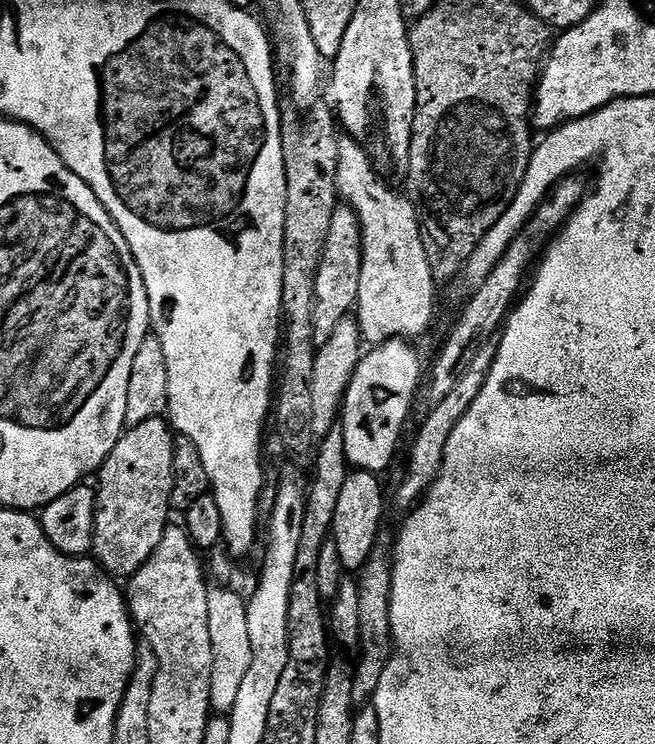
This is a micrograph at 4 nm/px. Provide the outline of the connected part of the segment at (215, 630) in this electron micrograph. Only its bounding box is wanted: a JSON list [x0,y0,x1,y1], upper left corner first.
[206,586,254,714]

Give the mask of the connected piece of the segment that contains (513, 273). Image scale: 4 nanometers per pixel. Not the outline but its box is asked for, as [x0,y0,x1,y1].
[426,176,590,404]

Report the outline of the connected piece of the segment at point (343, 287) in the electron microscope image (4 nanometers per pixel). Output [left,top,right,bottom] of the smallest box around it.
[314,206,362,346]

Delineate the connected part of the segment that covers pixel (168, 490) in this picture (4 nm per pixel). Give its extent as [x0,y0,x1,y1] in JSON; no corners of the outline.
[91,419,176,578]

